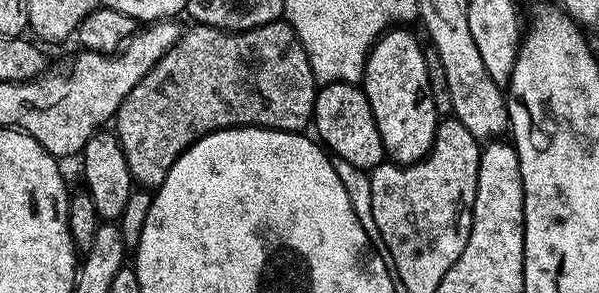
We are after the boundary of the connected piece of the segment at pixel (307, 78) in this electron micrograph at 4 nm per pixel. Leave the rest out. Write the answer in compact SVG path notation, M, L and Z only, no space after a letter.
M278 20L271 24L263 24L254 30L239 30L236 32L216 30L214 26L202 26L200 24L193 24L190 27L190 30L188 27L182 33L179 41L163 56L163 60L159 60L159 64L155 64L155 68L151 68L151 72L147 72L147 76L143 76L143 80L139 80L139 84L135 84L135 88L131 88L127 100L123 100L123 104L117 109L115 115L115 123L117 122L115 133L123 148L123 156L127 156L127 168L131 172L134 183L141 188L161 186L167 172L171 172L171 164L175 164L175 160L179 160L182 152L188 146L194 146L203 136L214 134L216 130L232 130L235 126L258 126L264 130L305 132L310 129L313 120L313 105L317 99L319 83L311 72L311 64L307 60L307 52L303 48L299 36L289 27L288 22Z

